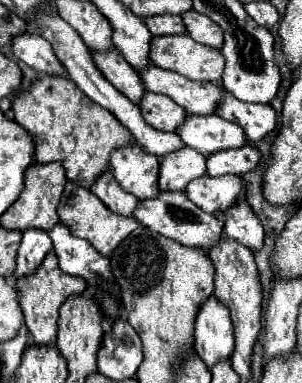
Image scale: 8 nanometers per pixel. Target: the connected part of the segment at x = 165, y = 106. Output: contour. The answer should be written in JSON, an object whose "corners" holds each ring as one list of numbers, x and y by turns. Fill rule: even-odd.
{"corners":[[145,92,137,106,141,110,143,120,155,130,163,130,163,132,175,132,187,114,171,98,153,92]]}

